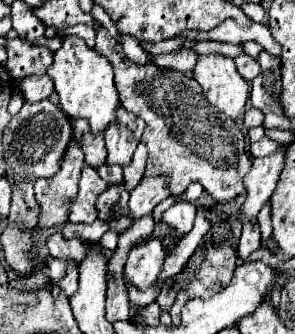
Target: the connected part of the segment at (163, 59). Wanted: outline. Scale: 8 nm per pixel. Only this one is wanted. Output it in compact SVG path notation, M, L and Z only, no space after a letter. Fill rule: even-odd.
M181 47L177 51L171 51L171 53L163 53L163 55L153 55L151 59L153 63L161 65L161 67L171 67L171 69L179 69L183 73L191 71L195 67L195 61L197 61L197 53L193 49L187 49L187 47Z

